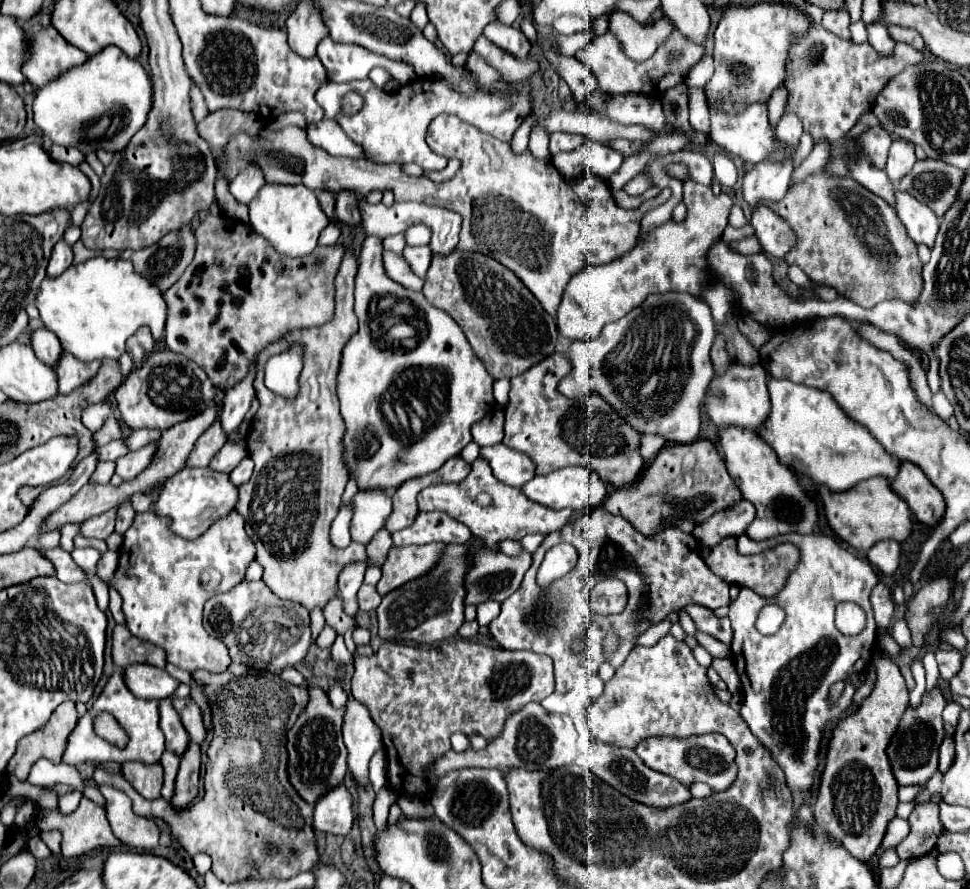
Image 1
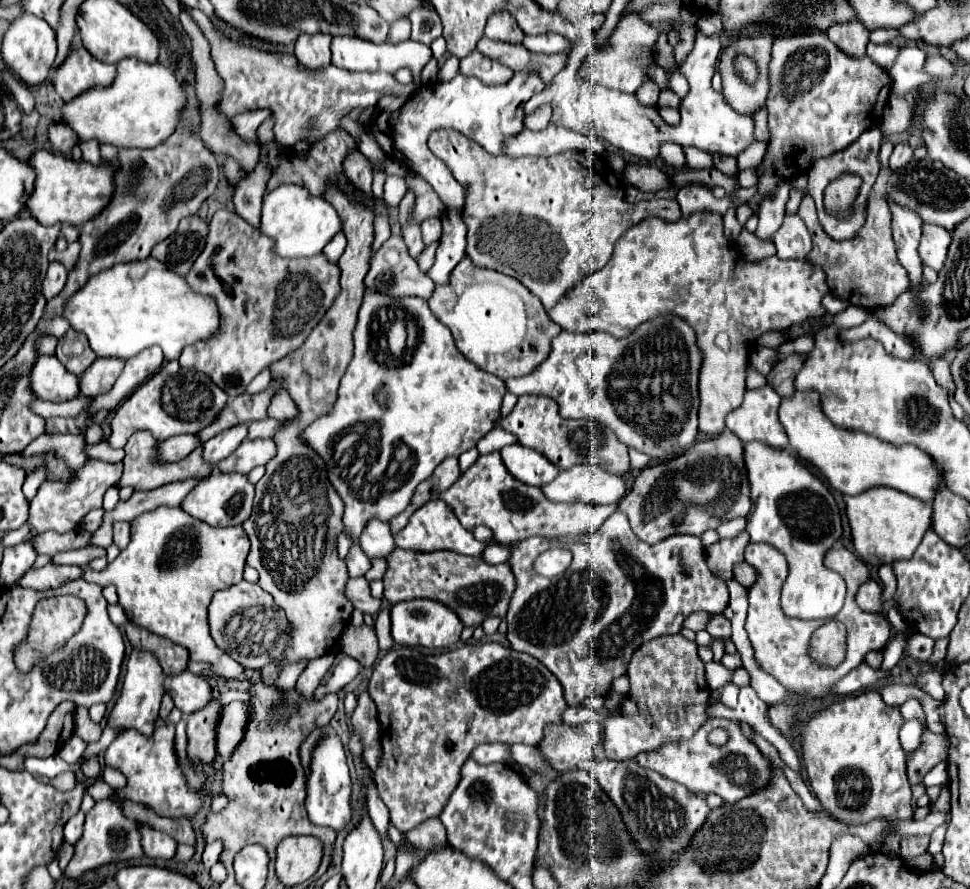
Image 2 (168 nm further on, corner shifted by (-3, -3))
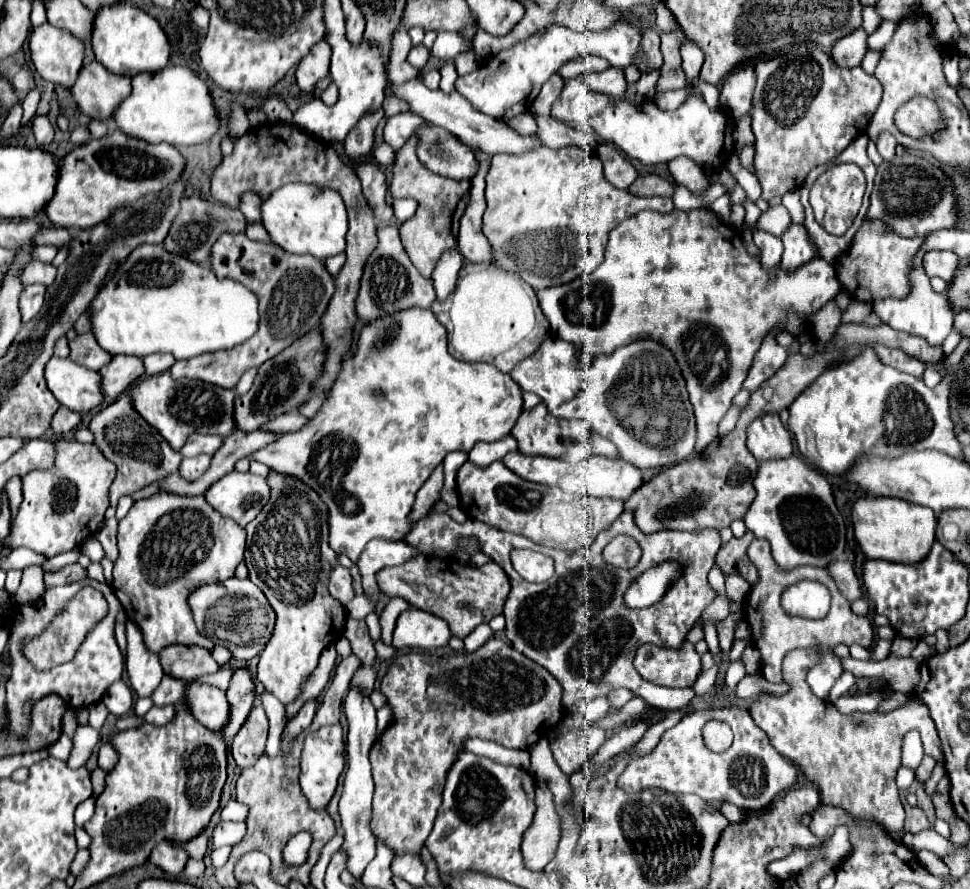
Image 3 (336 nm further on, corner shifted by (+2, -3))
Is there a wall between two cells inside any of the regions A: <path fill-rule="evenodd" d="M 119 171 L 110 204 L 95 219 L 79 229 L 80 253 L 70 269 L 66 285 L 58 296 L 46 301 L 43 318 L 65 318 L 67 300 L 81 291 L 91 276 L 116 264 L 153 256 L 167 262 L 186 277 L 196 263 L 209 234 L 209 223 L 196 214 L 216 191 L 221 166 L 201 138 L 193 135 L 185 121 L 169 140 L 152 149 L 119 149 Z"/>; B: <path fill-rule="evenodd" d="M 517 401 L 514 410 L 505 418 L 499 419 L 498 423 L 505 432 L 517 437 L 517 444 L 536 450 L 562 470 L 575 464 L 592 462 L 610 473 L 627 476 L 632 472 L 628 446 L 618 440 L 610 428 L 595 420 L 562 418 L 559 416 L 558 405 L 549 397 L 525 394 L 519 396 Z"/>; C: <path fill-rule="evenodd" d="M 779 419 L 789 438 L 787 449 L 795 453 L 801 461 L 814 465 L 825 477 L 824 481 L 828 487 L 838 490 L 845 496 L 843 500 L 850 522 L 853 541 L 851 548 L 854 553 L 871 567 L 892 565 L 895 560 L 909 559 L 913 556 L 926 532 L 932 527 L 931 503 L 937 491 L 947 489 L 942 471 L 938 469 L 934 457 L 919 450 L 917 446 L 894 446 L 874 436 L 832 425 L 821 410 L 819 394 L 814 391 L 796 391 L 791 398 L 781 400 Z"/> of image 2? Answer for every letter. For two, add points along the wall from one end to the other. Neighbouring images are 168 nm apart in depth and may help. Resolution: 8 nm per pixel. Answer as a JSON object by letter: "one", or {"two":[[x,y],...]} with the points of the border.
{"A":{"two":[[195,214],[184,217],[178,223],[175,230],[150,251],[151,254]]},"B":"one","C":{"two":[[844,495],[857,495],[872,487],[884,486],[930,504]]}}

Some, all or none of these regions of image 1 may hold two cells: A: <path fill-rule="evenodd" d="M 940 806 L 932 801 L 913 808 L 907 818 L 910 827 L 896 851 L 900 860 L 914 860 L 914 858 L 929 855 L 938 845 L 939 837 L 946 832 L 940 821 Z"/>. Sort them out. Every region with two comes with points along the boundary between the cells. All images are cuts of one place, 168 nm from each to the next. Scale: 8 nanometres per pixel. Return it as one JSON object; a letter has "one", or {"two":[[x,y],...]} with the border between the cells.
{"A":"one"}

